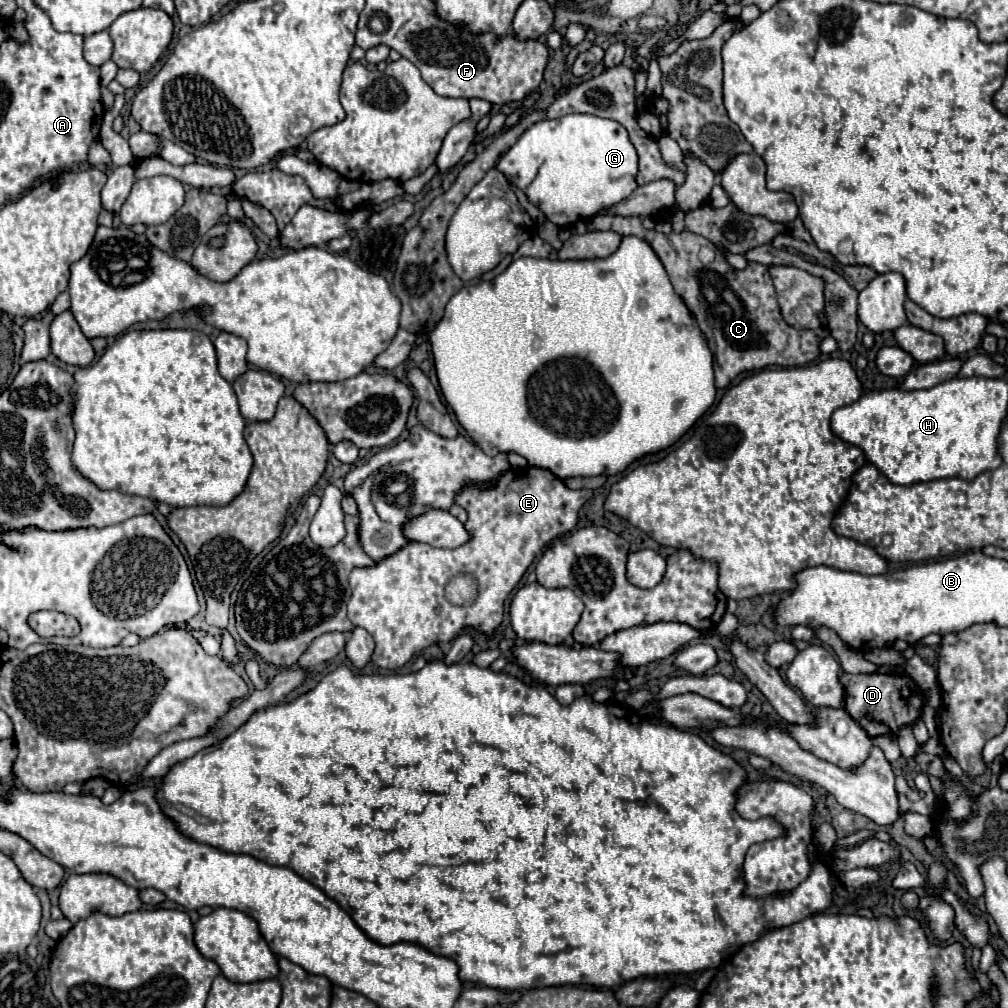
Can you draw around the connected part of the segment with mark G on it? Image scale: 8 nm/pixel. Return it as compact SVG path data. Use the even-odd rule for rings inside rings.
M568 114L558 120L536 122L502 154L496 168L504 172L512 184L524 190L528 200L560 228L570 228L578 220L618 204L638 186L638 156L634 144L628 140L626 128L616 120L588 114ZM532 160L536 160L536 176L530 182L524 182L522 170L534 172L534 168L522 166L522 162Z

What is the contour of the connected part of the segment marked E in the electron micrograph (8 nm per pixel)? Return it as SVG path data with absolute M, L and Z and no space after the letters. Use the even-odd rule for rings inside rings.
M530 466L510 468L498 484L468 484L458 496L456 504L468 512L466 530L472 534L468 544L442 550L408 542L402 550L378 564L352 570L348 620L372 634L376 642L372 662L384 670L396 670L424 648L452 642L474 628L492 638L502 624L508 594L520 582L536 554L576 526L578 510L588 498L592 498L592 490L570 490L550 470ZM460 574L470 574L478 582L478 596L468 606L456 606L444 594L446 584Z

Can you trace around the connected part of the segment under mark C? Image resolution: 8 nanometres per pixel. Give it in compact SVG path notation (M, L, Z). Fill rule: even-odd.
M594 216L586 224L588 232L612 230L620 236L636 236L652 246L664 264L676 294L696 316L716 358L716 388L728 384L742 372L762 370L766 366L804 366L820 356L820 342L830 334L826 326L818 330L796 330L784 322L776 302L768 266L750 262L744 270L732 268L724 254L704 236L694 232L662 234L646 230L638 216Z

